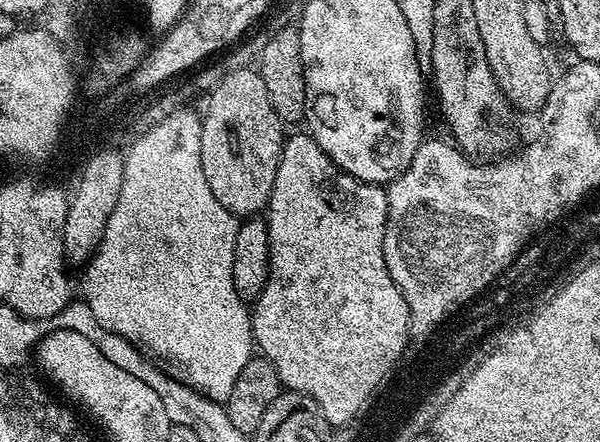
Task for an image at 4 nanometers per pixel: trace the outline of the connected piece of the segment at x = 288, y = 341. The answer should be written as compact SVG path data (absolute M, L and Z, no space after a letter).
M309 132L294 133L282 142L280 167L276 171L276 183L272 187L270 204L264 213L264 220L268 227L270 240L270 270L268 279L264 283L264 291L252 305L252 328L254 344L260 350L261 356L266 357L276 367L276 375L282 380L283 386L289 392L303 393L316 403L320 403L320 411L325 417L334 420L349 419L350 413L356 412L358 405L366 402L366 393L370 393L373 386L378 385L382 373L390 370L390 361L398 357L398 348L404 339L410 341L410 308L408 303L401 306L398 293L400 287L392 279L384 259L384 235L386 234L386 216L388 215L388 199L386 189L381 185L369 185L366 181L356 179L345 173L318 144Z

